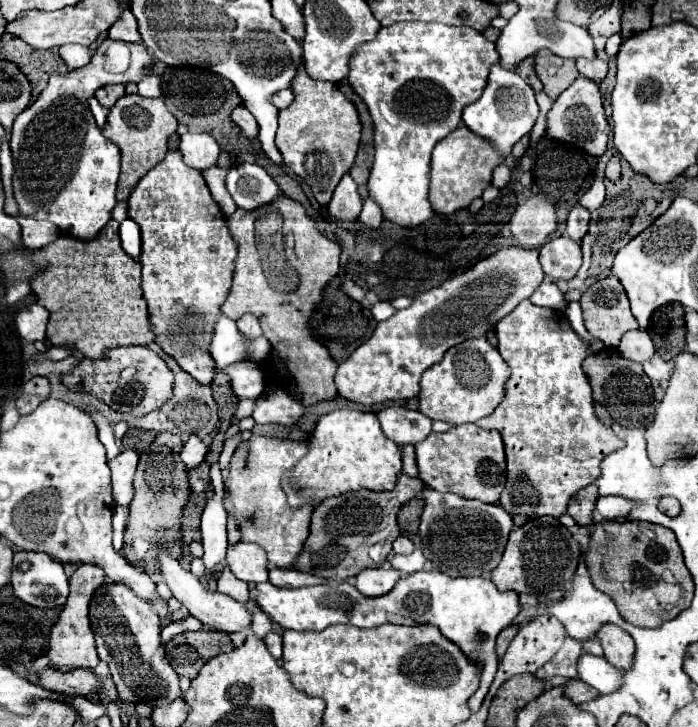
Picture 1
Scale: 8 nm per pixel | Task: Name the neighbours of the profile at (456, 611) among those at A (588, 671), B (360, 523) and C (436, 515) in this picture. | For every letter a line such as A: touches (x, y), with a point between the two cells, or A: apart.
A: apart
B: touches (335, 583)
C: touches (456, 576)

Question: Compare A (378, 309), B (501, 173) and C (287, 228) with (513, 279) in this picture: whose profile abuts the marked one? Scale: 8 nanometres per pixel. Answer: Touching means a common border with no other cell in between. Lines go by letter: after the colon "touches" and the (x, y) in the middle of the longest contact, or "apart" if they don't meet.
A: touches (387, 318)
B: apart
C: touches (333, 379)

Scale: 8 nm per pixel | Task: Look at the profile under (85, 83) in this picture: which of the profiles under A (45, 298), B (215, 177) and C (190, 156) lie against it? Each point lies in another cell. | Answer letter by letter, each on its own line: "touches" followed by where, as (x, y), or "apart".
A: touches (86, 239)
B: apart
C: apart

